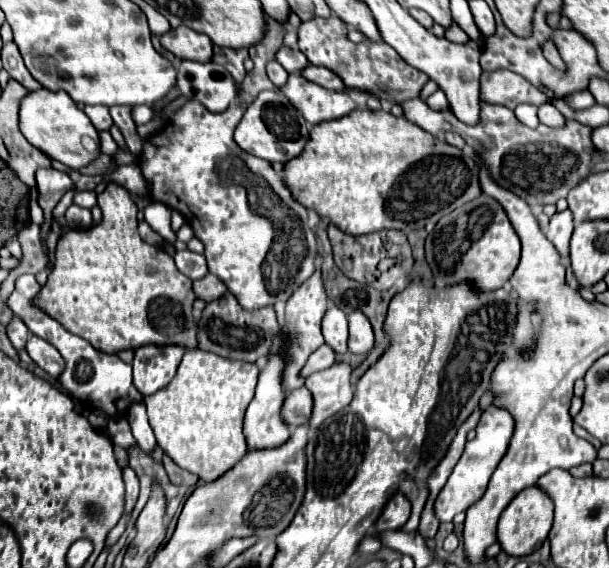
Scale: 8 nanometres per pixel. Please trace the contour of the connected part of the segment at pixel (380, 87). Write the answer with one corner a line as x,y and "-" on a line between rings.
337,16
311,18
307,22
301,22
297,36
299,36
299,50
309,58
311,64
333,68
333,72
337,72
349,88
379,98
387,108
417,98
421,94
421,88
429,80
425,72
405,64
405,60
401,60
401,56
397,56
397,52
393,52
393,48
389,48
389,44
385,42
371,42
371,40
365,40
361,44
351,42
347,38
347,24

